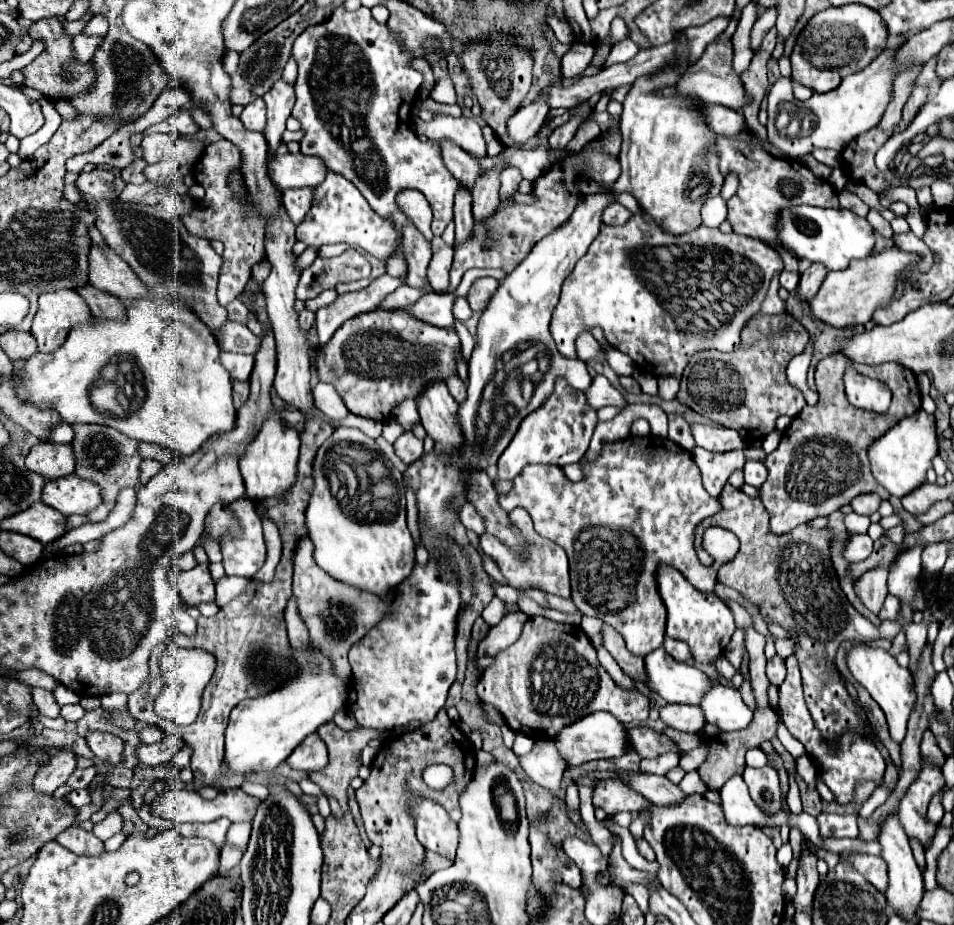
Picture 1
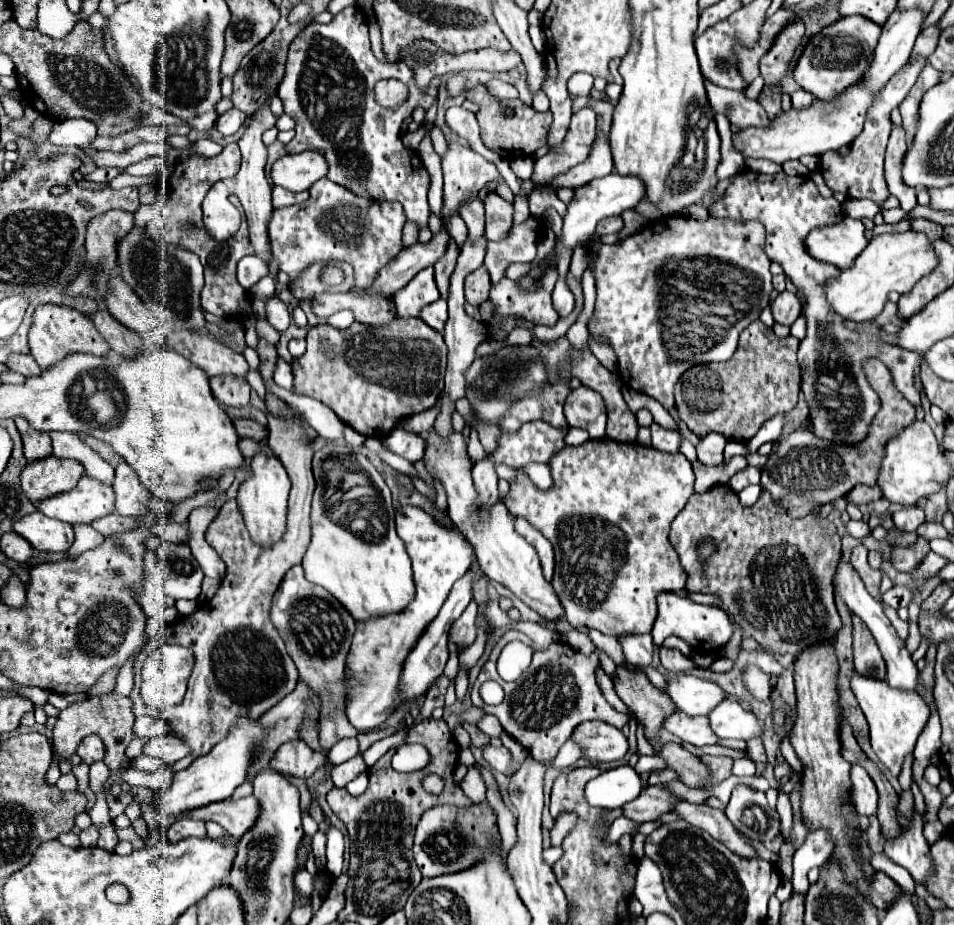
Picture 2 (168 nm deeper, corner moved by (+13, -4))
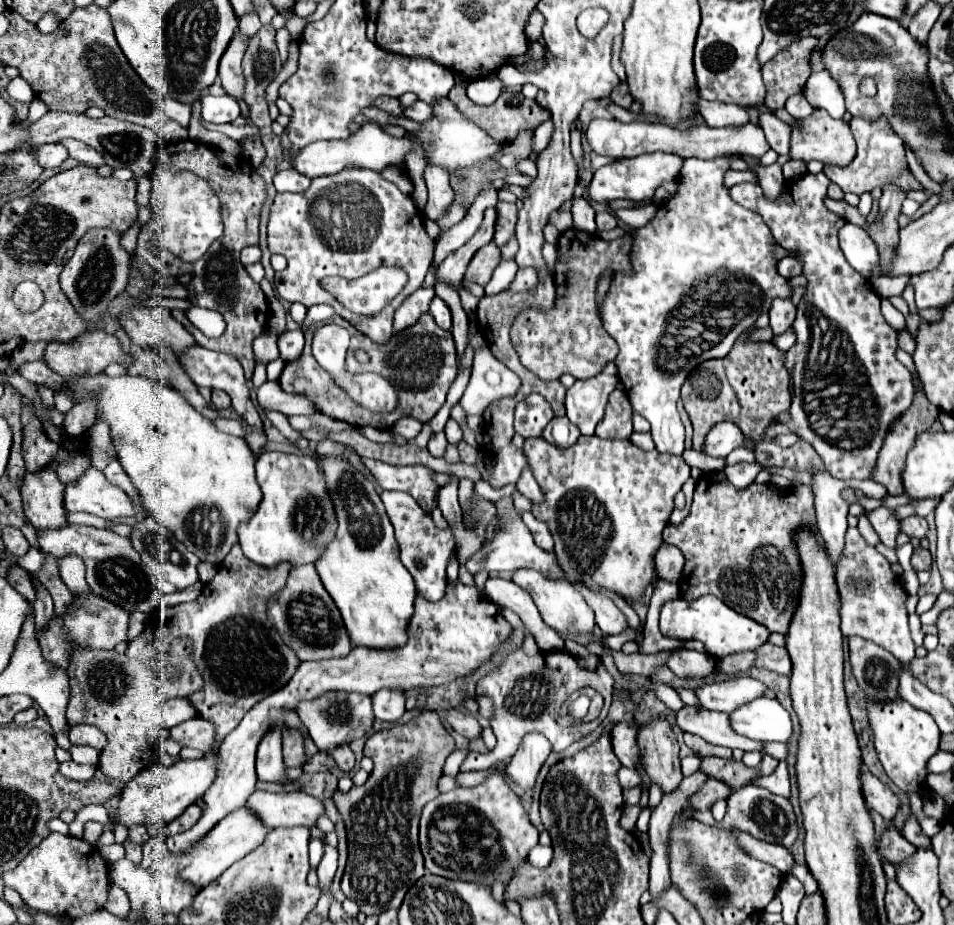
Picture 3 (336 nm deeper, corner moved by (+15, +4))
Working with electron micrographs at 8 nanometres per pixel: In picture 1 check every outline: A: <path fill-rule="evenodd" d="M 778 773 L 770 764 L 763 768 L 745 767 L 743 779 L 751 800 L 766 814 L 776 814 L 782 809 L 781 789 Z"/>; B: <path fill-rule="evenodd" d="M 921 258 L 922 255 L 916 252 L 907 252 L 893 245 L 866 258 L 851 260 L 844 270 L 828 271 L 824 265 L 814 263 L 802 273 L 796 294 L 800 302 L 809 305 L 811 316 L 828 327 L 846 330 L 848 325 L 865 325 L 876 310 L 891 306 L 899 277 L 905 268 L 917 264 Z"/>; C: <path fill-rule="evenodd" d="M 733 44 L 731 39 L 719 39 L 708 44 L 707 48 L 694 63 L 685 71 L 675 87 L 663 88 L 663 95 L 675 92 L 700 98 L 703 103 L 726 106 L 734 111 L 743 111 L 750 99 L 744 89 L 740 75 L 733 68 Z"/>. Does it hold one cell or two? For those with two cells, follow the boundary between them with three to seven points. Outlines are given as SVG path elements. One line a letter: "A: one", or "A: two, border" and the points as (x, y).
A: one
B: two, border (828, 271), (815, 296), (806, 302)
C: one

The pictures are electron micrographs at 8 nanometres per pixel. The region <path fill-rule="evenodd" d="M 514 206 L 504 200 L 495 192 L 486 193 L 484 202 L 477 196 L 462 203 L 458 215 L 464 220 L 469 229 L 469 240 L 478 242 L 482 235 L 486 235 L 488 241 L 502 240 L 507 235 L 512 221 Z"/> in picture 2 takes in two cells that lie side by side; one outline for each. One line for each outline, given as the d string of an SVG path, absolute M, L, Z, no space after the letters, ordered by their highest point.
M489 191L484 198L485 231L488 241L502 240L507 235L512 221L514 206L495 192Z
M476 196L462 203L457 213L469 229L469 240L478 242L485 231L485 211L483 202Z

